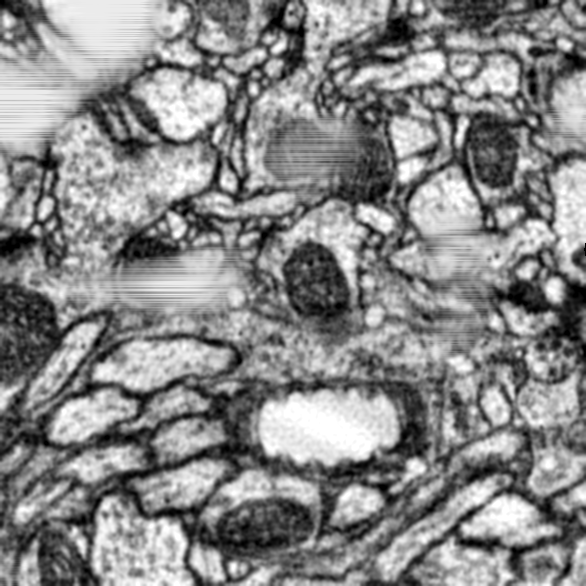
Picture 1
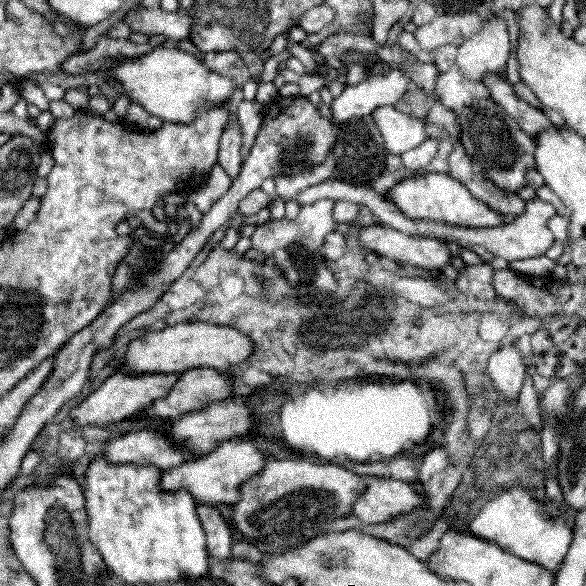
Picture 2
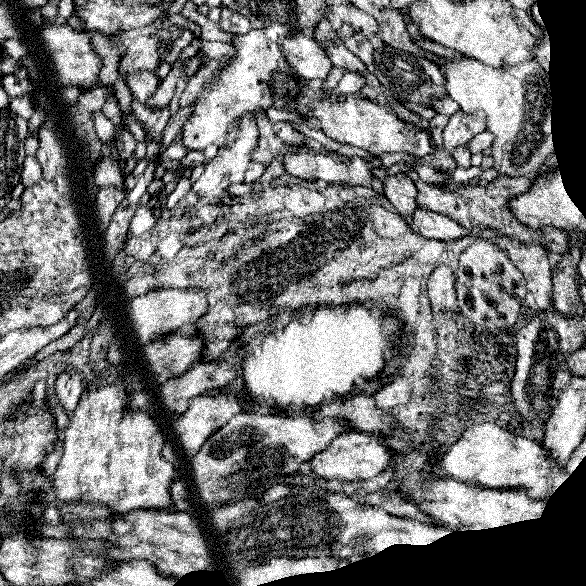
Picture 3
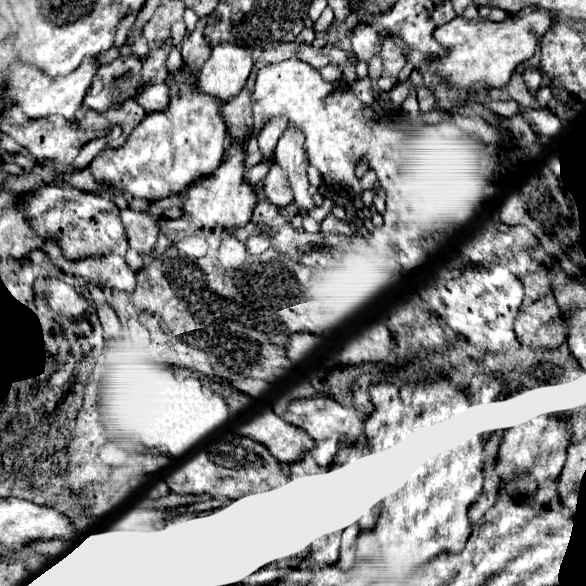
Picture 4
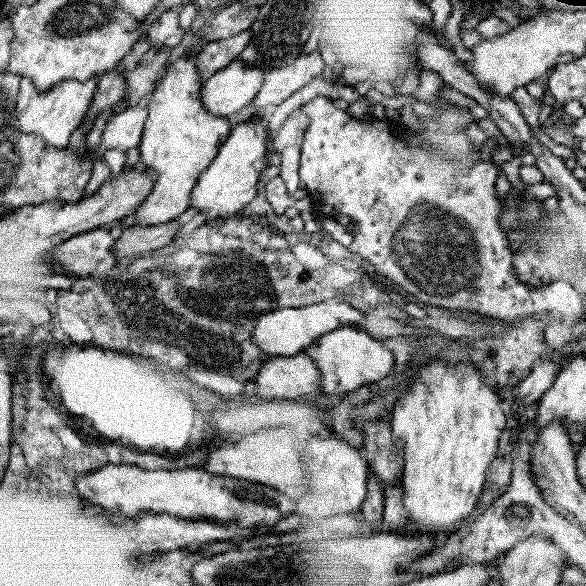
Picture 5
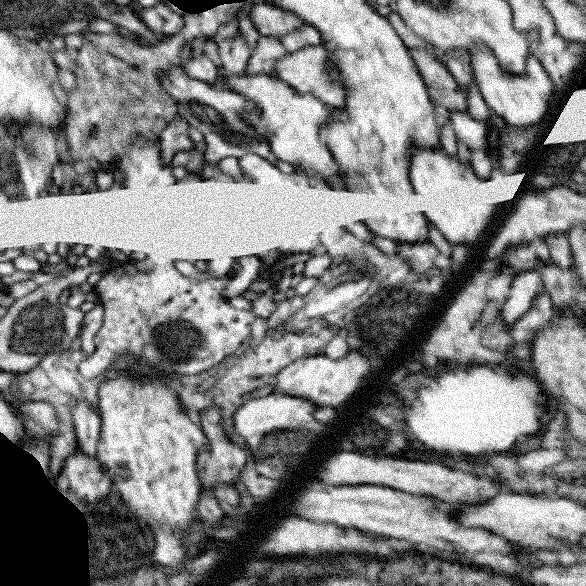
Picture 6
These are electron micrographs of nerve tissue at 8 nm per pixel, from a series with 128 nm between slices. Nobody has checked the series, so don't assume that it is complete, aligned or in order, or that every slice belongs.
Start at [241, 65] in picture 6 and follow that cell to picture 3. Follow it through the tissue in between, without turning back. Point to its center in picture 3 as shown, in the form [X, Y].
[143, 53]

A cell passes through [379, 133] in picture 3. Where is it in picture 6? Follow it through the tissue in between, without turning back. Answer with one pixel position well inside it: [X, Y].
[384, 93]

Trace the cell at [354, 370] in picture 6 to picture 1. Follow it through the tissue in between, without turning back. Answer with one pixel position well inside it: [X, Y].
[144, 366]

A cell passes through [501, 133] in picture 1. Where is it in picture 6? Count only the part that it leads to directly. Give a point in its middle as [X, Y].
[460, 66]

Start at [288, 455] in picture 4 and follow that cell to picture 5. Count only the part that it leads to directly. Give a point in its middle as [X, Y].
[265, 458]

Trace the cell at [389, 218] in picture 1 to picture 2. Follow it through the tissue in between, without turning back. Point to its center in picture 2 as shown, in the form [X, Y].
[345, 212]

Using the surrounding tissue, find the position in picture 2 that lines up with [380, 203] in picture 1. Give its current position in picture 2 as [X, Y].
[369, 203]

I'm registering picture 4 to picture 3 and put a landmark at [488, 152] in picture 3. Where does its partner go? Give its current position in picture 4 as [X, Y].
[34, 179]

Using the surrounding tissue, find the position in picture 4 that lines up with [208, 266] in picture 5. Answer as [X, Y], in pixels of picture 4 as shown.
[220, 256]

